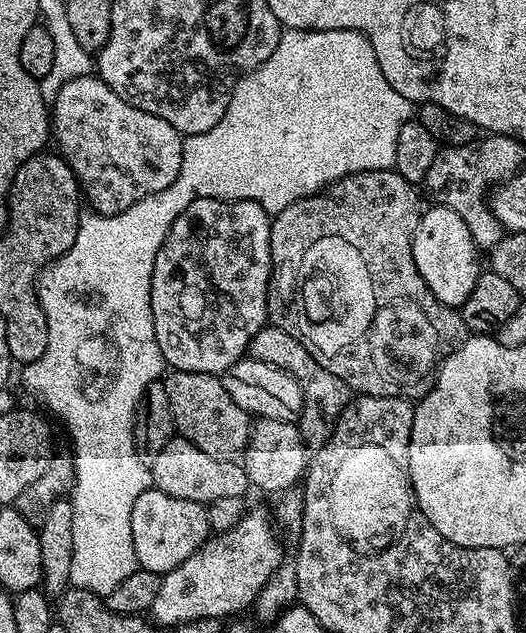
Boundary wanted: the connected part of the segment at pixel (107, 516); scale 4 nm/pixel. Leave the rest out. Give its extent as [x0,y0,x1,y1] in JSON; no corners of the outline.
[22,28,413,595]

